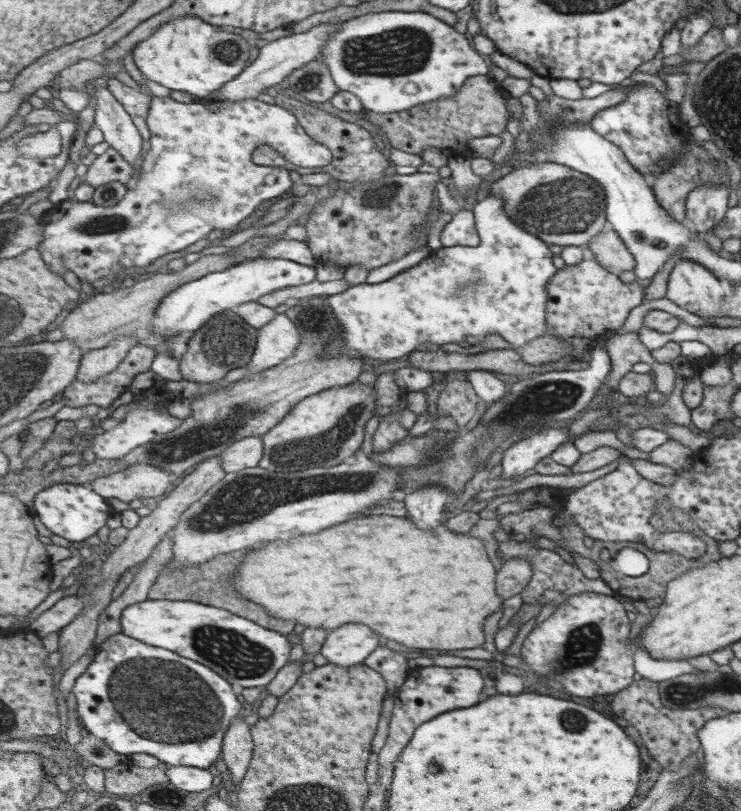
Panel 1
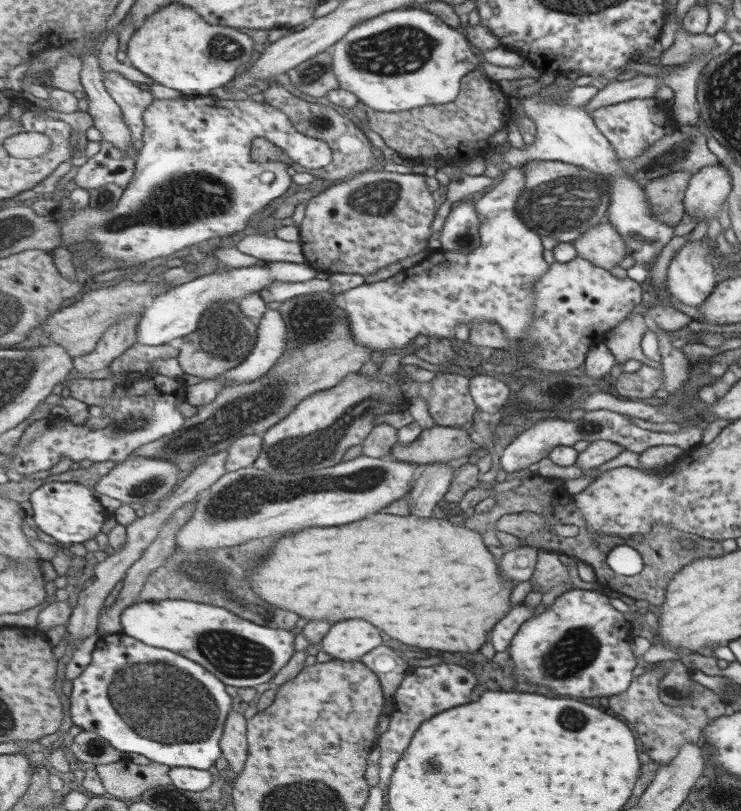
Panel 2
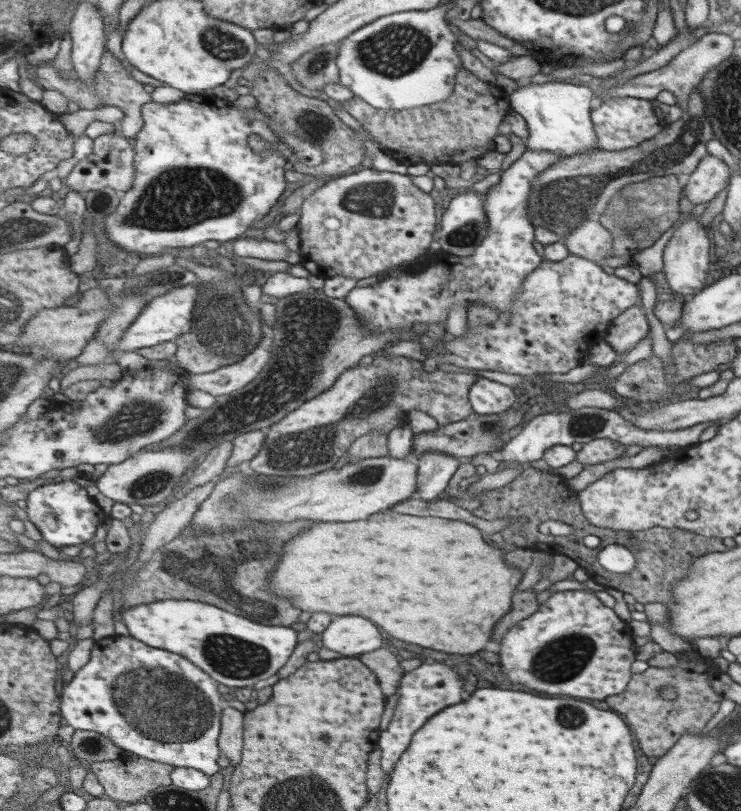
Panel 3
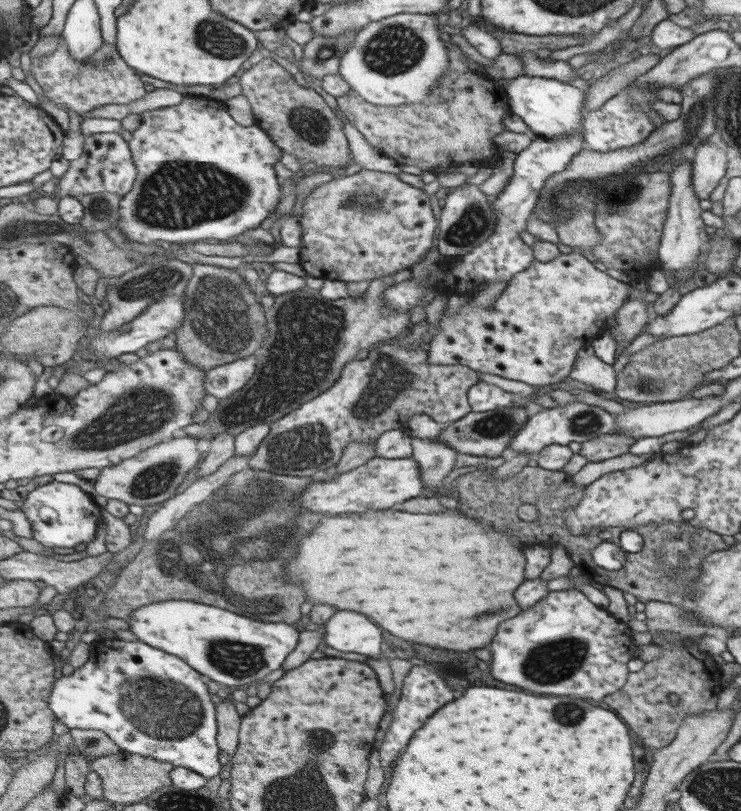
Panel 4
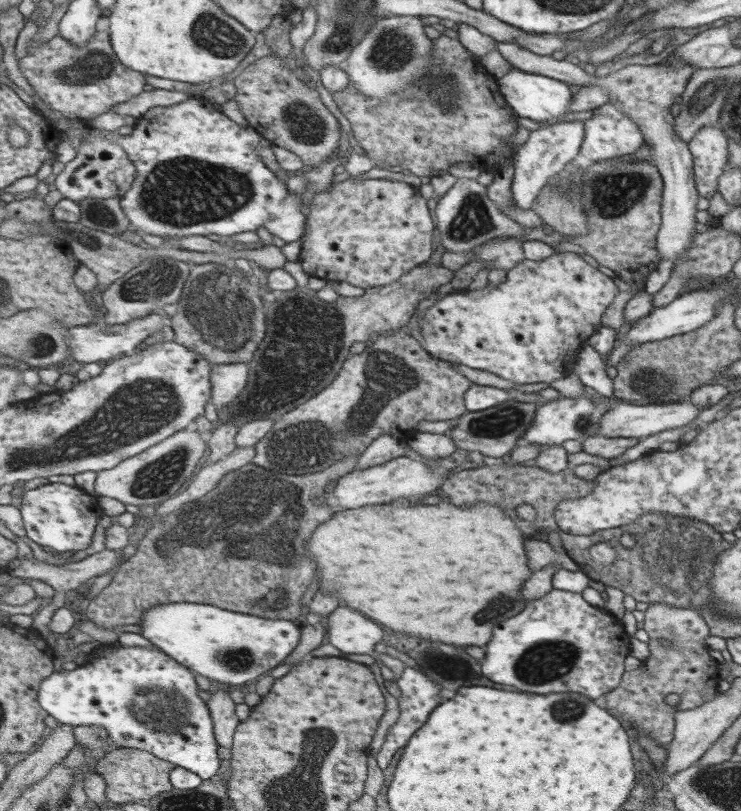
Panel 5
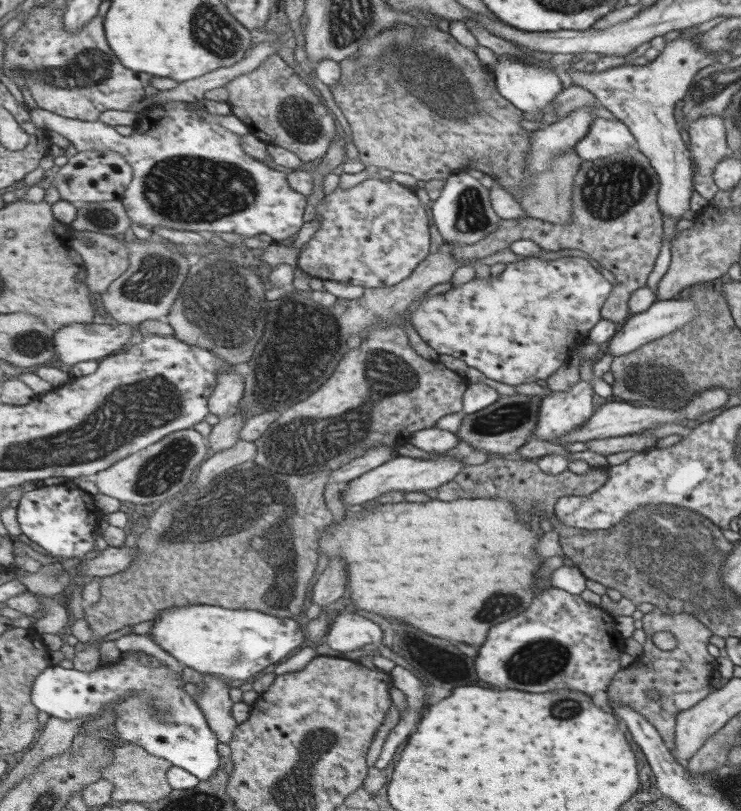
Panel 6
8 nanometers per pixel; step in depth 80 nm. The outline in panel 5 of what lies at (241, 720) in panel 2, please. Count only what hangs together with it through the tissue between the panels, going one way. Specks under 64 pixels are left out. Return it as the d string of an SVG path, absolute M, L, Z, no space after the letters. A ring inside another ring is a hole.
M215 685L208 701L210 712L214 719L215 734L220 746L232 749L235 733L240 725L240 715L236 711L236 702L231 693L223 691L223 685Z

